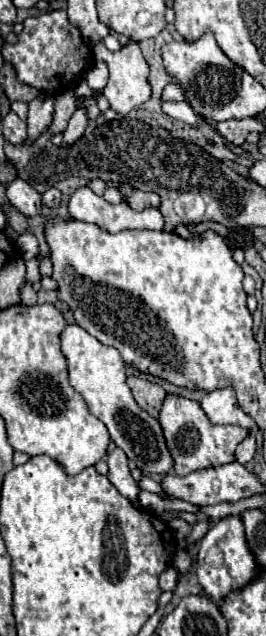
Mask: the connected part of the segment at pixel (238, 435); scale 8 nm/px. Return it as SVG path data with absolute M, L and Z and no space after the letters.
M178 395L166 397L158 421L164 429L166 445L174 459L174 475L188 475L204 467L220 467L236 461L234 451L248 437L248 429L240 425L212 425L196 401Z

